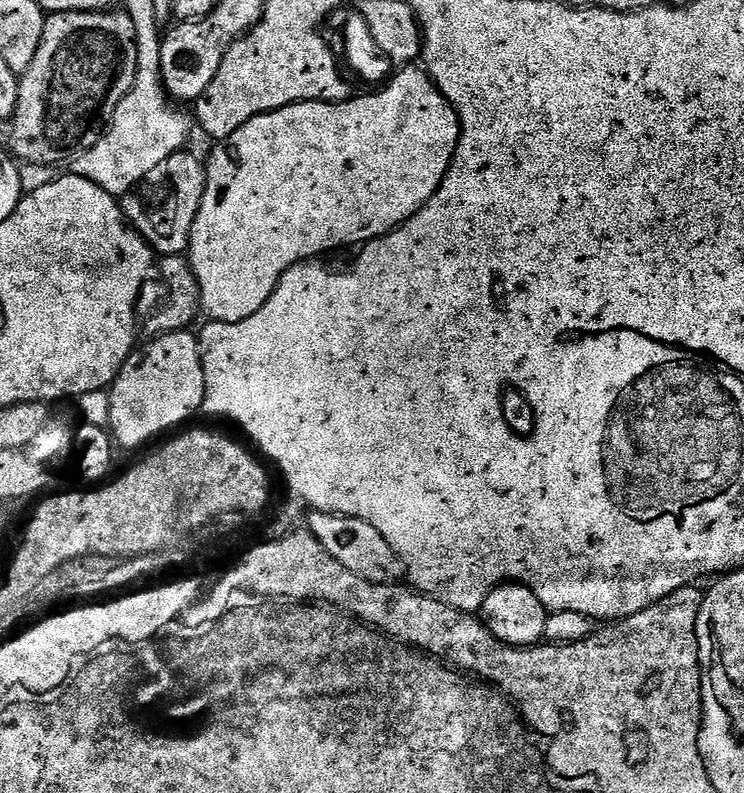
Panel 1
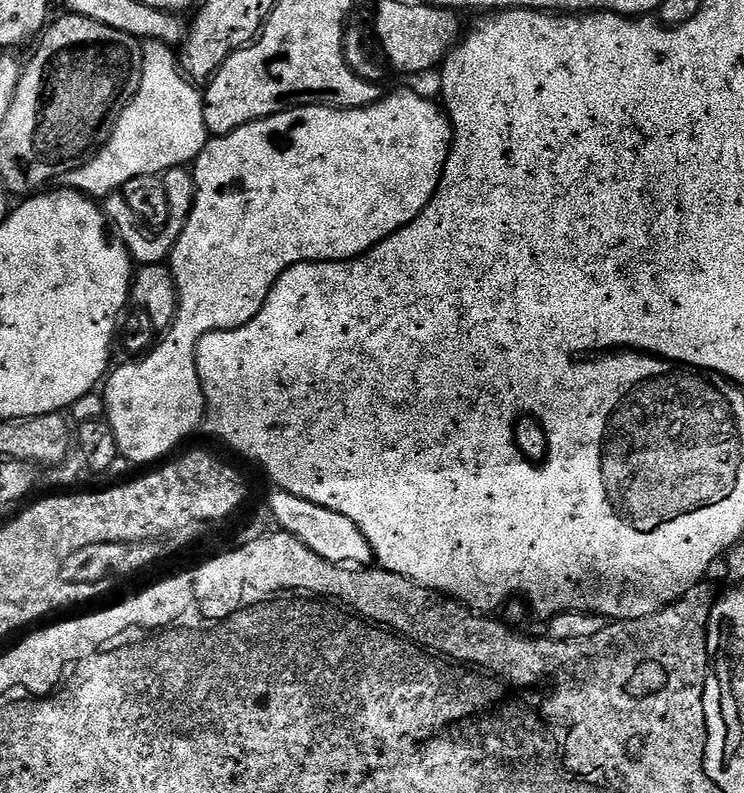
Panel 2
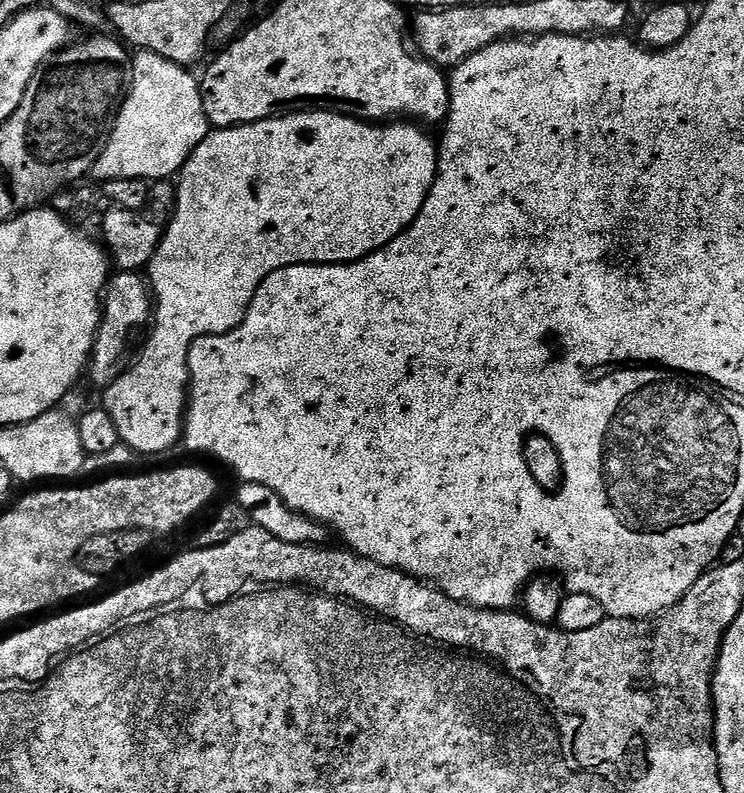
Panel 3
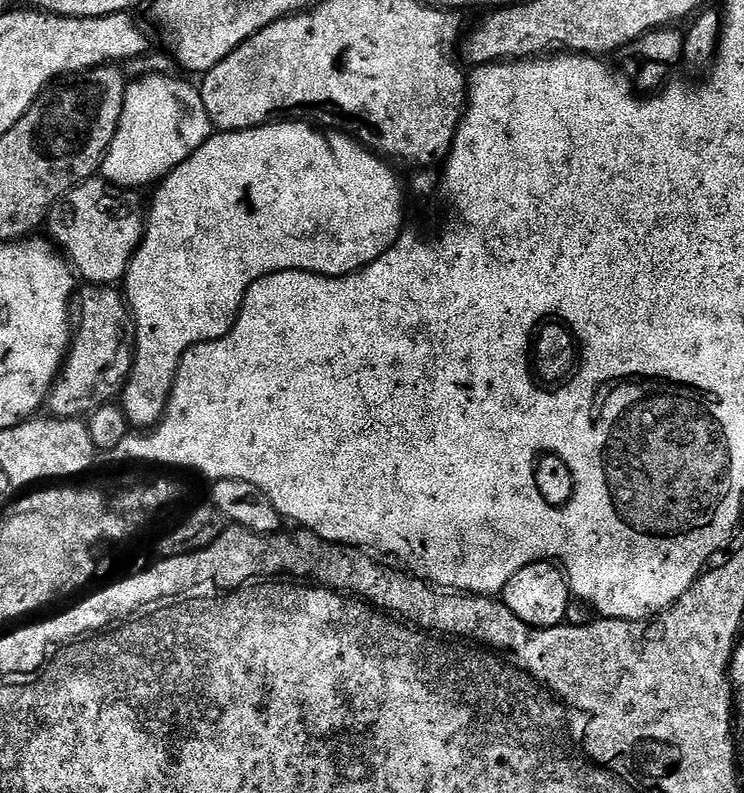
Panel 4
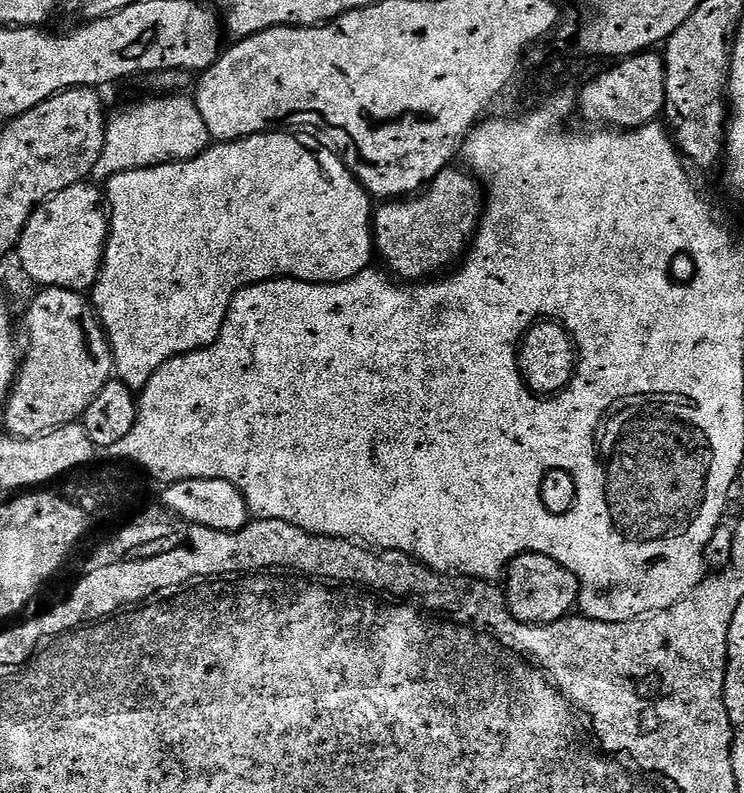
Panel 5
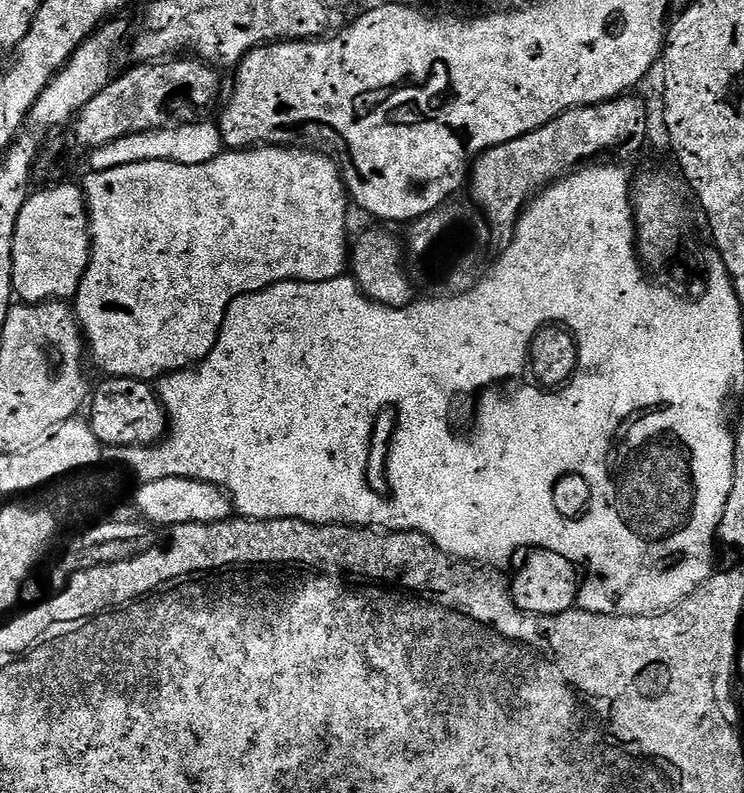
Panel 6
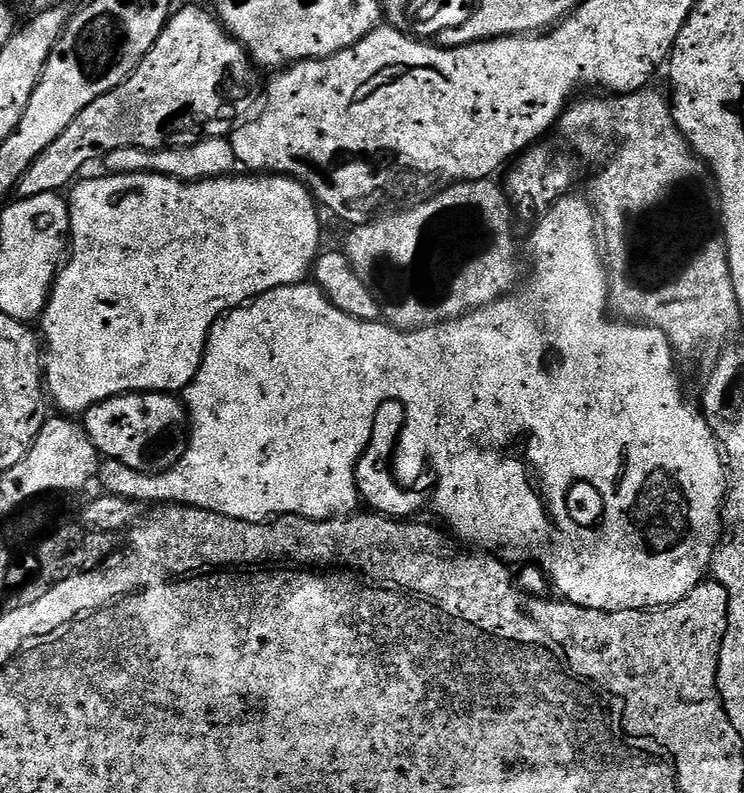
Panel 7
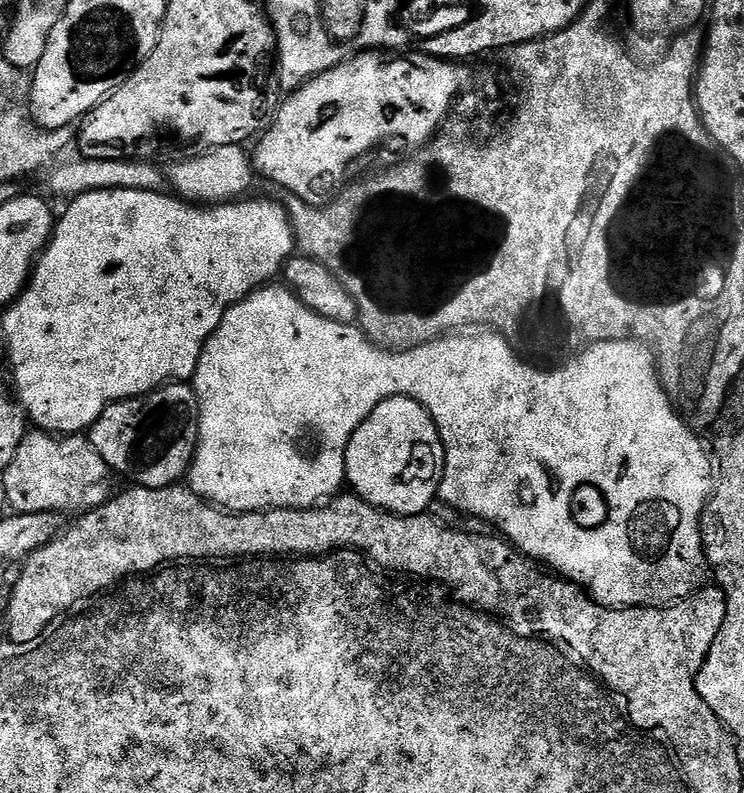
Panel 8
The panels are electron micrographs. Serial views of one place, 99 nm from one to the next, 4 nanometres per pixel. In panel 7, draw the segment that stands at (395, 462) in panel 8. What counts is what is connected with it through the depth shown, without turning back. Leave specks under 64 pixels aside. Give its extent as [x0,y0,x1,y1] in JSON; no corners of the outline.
[356,400,426,519]

